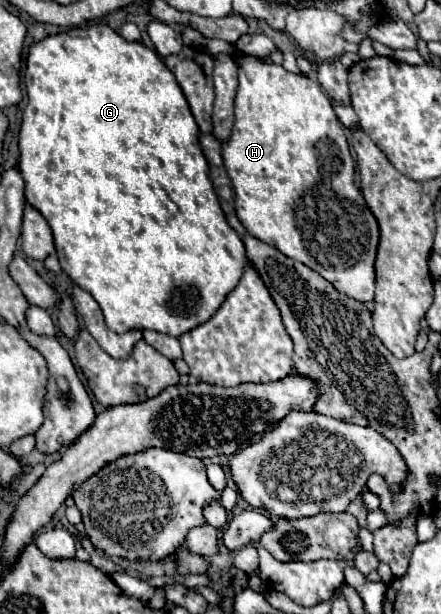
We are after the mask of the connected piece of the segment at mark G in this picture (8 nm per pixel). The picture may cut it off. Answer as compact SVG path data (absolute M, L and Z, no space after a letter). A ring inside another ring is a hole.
M92 24L88 32L82 32L86 36L74 36L74 40L70 40L70 48L66 46L66 42L62 40L62 34L52 34L40 42L34 42L28 50L28 58L26 58L26 72L24 72L24 86L26 86L26 94L28 94L28 104L26 104L26 110L22 114L22 126L20 126L20 134L18 134L18 148L20 148L20 158L18 158L18 170L26 182L26 188L24 188L24 194L26 194L26 200L30 206L34 206L48 222L48 226L52 228L52 234L54 234L54 244L56 244L56 252L58 252L58 258L60 258L60 264L62 264L62 270L86 292L90 292L94 296L94 300L100 304L102 312L104 312L104 318L106 318L106 326L114 332L126 332L126 330L156 330L156 332L162 332L162 334L170 334L170 336L182 336L184 332L190 332L192 328L204 324L206 320L210 320L214 316L214 312L220 308L220 304L224 302L224 298L228 296L228 292L238 284L240 276L244 274L244 268L246 268L246 254L244 254L244 244L240 240L240 236L236 234L234 228L230 228L230 224L226 222L224 218L224 212L220 208L220 202L214 194L214 188L212 188L212 182L208 178L208 162L202 154L202 148L200 148L200 142L198 142L198 124L188 108L188 102L174 78L174 74L168 70L168 66L158 58L158 54L144 46L142 42L128 42L120 32L112 30L108 24Z

